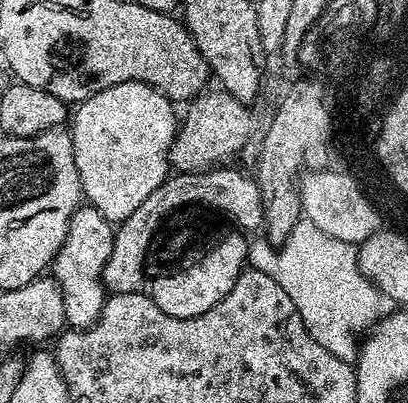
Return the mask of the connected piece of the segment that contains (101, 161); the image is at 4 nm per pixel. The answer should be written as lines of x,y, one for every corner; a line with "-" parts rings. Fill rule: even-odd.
139,81
116,83
107,89
91,92
87,101
81,102
73,110
70,138
74,141
74,158
77,170
80,171
82,196
93,205
100,215
104,215
111,223
121,223
164,183
172,172
170,164
170,148
174,142
174,134
178,132
179,118
174,118
175,106
160,91
151,85

